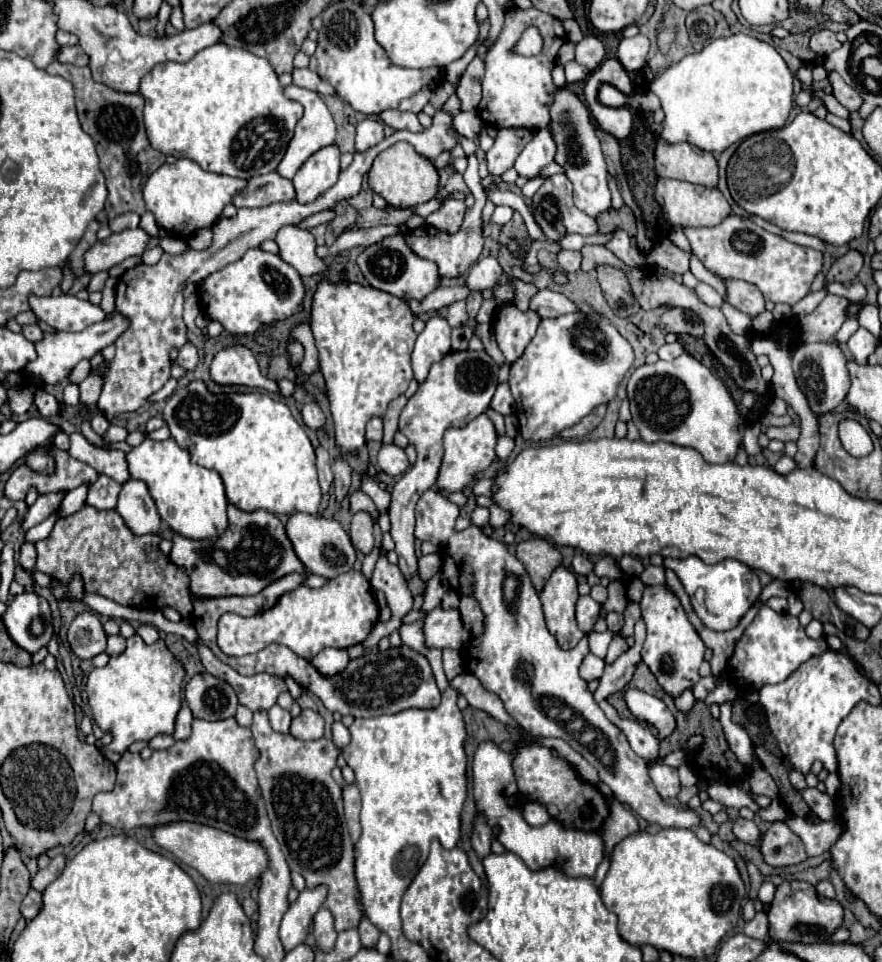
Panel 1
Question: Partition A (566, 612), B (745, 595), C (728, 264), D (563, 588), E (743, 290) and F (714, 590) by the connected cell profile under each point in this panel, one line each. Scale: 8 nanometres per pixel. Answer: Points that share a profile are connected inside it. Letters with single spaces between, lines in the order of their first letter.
A D
B F
C
E

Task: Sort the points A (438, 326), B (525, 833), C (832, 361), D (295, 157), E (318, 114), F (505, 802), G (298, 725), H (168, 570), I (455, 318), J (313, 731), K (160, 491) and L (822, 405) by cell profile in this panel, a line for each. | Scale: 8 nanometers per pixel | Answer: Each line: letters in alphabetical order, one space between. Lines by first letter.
A
B F
C L
D E
G J
H
I
K

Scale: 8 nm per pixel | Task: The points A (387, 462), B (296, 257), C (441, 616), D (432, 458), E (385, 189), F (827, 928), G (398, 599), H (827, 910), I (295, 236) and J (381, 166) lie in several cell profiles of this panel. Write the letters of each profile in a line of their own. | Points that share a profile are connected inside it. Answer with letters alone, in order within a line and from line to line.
A
B I
C
D
E J
F H
G

